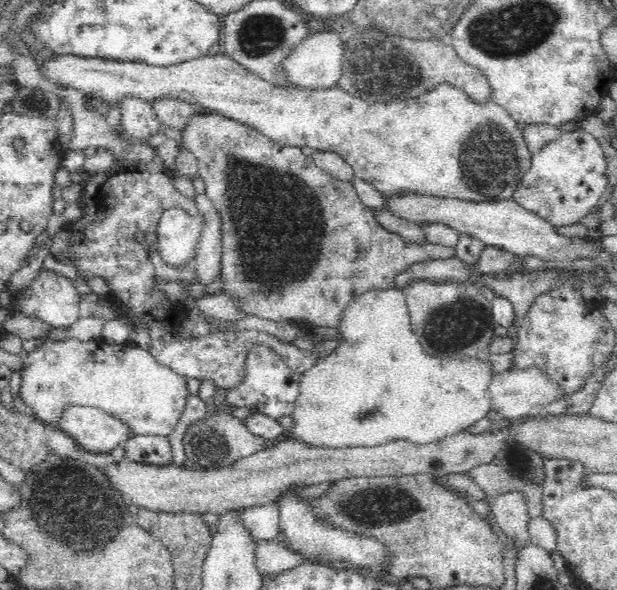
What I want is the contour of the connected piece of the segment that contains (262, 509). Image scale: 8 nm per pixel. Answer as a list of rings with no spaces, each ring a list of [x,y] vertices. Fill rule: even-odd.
[[[276,502],[240,508],[238,514],[240,514],[240,523],[248,527],[248,531],[255,539],[273,540],[277,538],[280,512]]]

